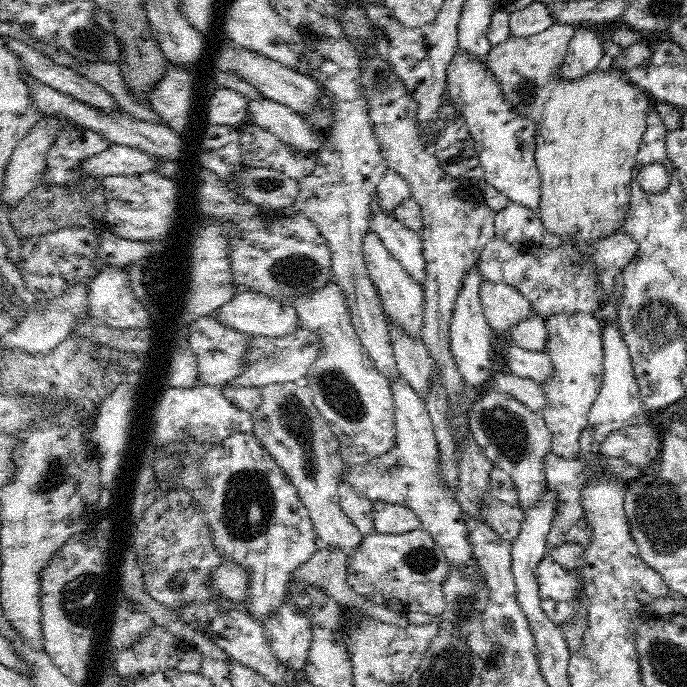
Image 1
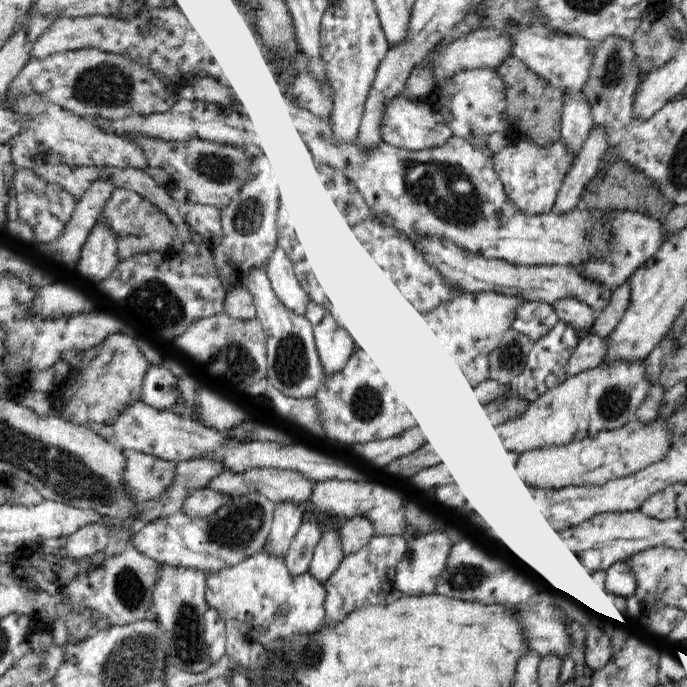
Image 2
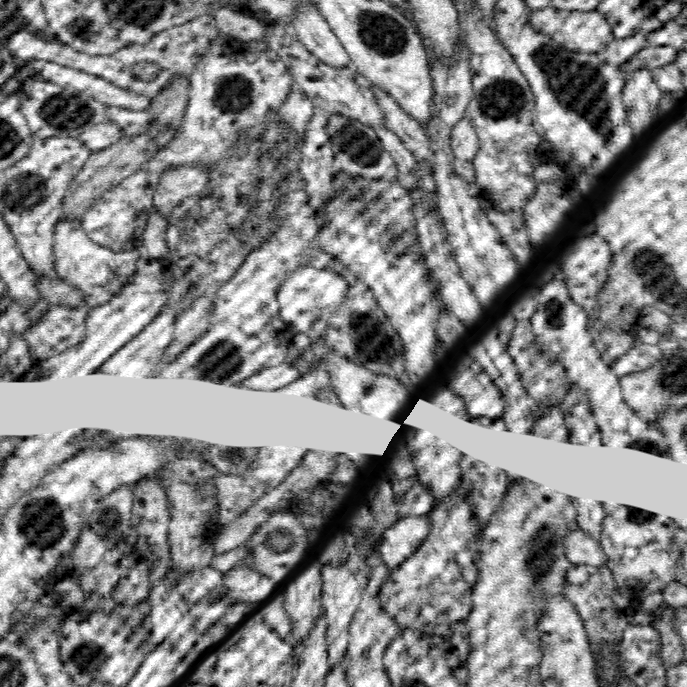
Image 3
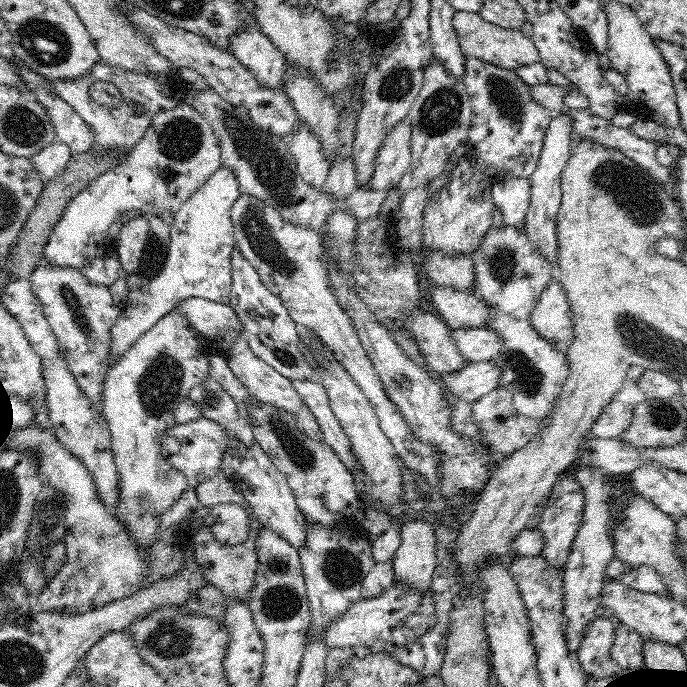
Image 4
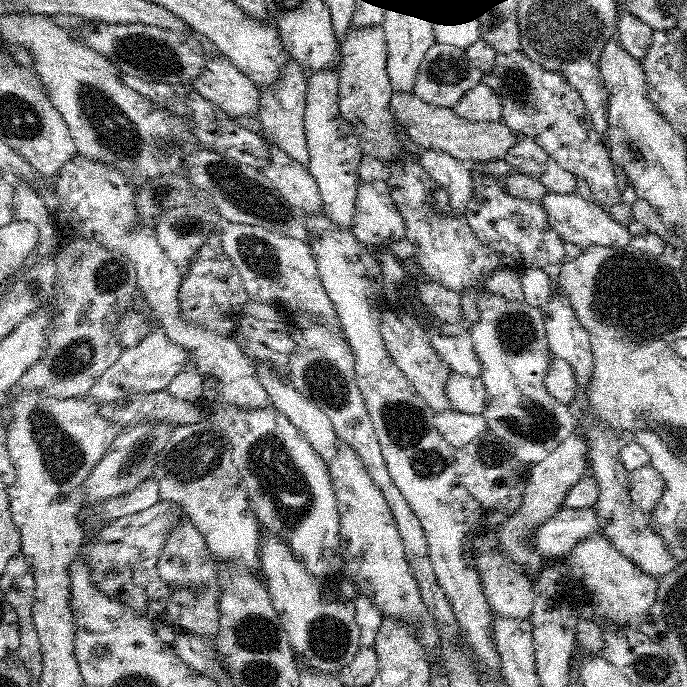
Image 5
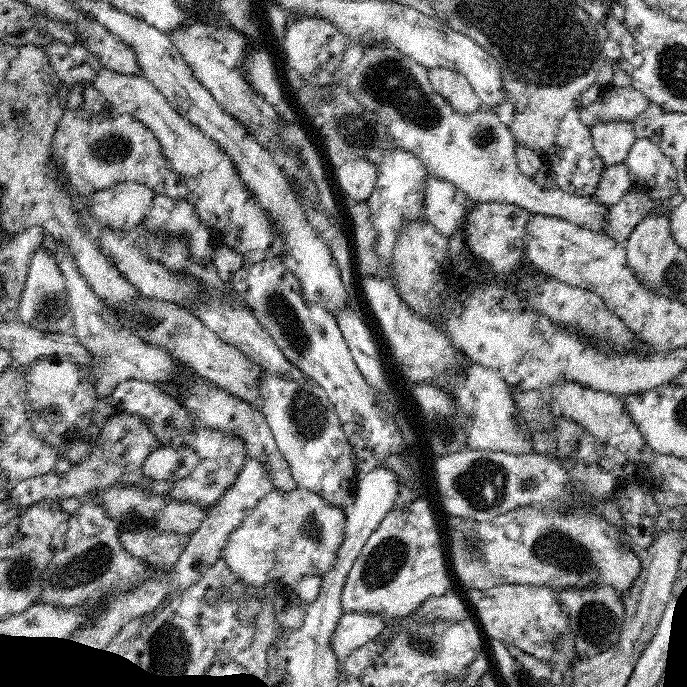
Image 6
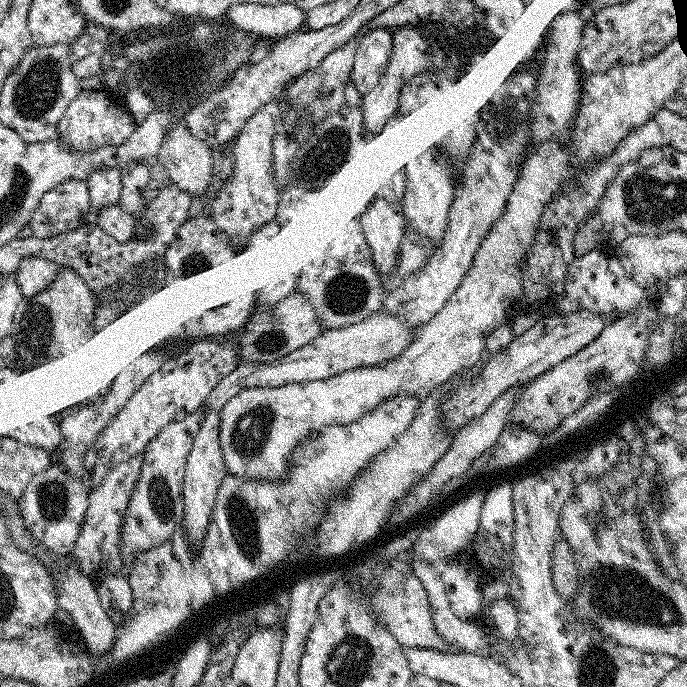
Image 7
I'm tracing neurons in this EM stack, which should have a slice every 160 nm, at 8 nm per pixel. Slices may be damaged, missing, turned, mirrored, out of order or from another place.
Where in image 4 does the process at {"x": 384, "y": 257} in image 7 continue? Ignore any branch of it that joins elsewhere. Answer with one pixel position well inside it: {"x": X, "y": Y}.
{"x": 478, "y": 379}

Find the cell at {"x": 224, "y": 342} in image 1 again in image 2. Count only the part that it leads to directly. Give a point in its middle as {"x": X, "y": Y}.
{"x": 280, "y": 275}

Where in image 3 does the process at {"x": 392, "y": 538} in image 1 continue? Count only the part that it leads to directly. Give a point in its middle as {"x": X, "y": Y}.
{"x": 402, "y": 542}

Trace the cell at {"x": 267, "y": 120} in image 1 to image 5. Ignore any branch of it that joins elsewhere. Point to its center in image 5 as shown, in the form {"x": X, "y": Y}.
{"x": 224, "y": 86}

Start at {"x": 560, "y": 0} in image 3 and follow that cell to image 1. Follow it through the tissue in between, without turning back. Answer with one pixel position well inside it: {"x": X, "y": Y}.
{"x": 535, "y": 19}

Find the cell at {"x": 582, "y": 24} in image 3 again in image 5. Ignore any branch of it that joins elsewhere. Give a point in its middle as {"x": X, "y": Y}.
{"x": 431, "y": 127}

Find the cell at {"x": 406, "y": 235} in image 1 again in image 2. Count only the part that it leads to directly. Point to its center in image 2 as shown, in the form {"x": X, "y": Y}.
{"x": 607, "y": 398}

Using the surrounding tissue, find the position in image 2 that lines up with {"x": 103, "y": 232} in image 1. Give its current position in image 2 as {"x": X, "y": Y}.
{"x": 503, "y": 143}

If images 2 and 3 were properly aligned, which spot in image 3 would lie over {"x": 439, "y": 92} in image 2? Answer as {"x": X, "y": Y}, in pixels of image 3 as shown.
{"x": 110, "y": 254}

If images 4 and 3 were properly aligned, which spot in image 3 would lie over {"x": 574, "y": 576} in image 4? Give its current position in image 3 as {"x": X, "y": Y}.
{"x": 619, "y": 586}

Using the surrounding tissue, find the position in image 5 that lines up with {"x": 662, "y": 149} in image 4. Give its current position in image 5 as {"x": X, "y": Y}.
{"x": 674, "y": 248}

